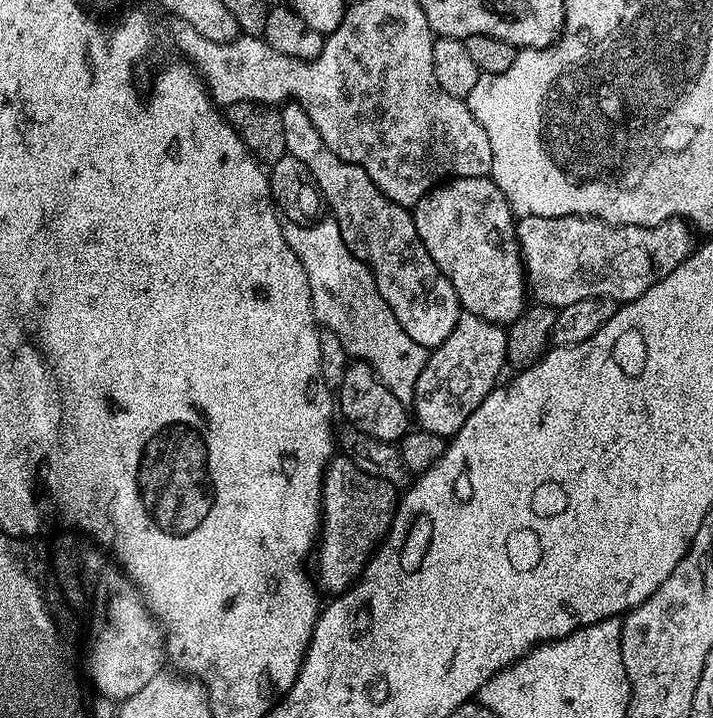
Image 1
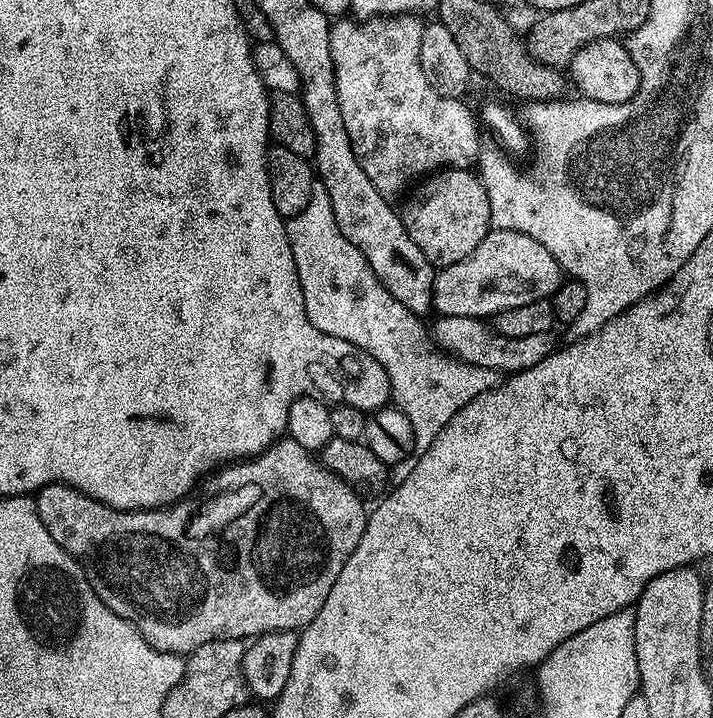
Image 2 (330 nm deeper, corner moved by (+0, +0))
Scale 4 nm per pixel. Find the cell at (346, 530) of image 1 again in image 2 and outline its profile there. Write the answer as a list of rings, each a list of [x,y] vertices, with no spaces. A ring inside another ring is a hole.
[[[287,438],[277,440],[267,450],[251,459],[221,467],[215,474],[209,475],[203,484],[199,489],[200,496],[193,495],[187,502],[177,502],[169,504],[167,508],[149,508],[139,512],[120,512],[117,508],[90,499],[68,484],[47,484],[35,493],[34,499],[38,518],[42,518],[42,526],[50,530],[50,538],[54,538],[54,542],[58,542],[62,550],[69,552],[83,566],[84,576],[90,582],[94,594],[98,594],[98,598],[102,598],[102,602],[110,606],[114,614],[118,614],[123,620],[131,620],[142,634],[142,638],[146,638],[149,646],[159,652],[190,654],[198,650],[198,646],[206,646],[206,642],[247,641],[249,638],[264,636],[267,632],[296,632],[304,628],[314,618],[314,614],[322,610],[322,602],[326,602],[326,594],[330,594],[330,586],[338,582],[338,574],[342,574],[342,566],[346,566],[350,554],[354,554],[366,530],[368,512],[360,501],[363,500],[361,493],[354,491],[335,472],[324,467],[313,453],[307,452],[305,448],[298,446],[298,442]]]

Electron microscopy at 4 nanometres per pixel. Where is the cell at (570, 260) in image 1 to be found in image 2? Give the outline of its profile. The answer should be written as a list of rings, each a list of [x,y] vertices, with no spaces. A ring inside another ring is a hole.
[[[492,228],[478,242],[478,246],[462,262],[441,267],[435,273],[432,282],[432,306],[440,316],[457,316],[458,318],[495,318],[502,310],[514,310],[514,306],[526,306],[526,302],[547,300],[552,297],[562,283],[560,263],[542,246],[542,242],[534,242],[524,232]]]

